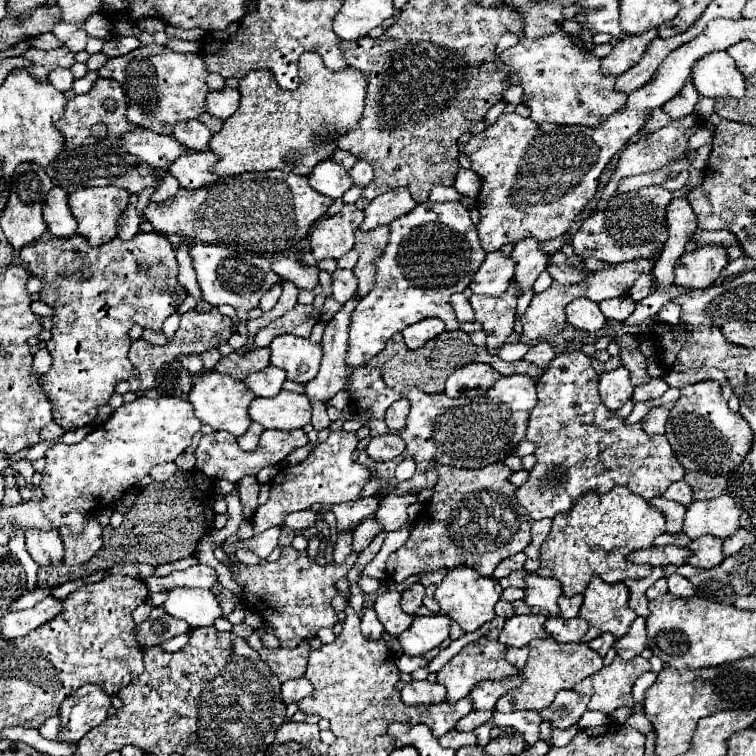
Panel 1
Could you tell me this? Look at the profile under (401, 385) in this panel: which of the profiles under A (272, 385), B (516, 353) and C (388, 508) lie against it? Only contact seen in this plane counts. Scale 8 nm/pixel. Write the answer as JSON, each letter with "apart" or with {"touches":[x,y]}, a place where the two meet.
{"A":"apart","B":{"touches":[509,361]},"C":"apart"}

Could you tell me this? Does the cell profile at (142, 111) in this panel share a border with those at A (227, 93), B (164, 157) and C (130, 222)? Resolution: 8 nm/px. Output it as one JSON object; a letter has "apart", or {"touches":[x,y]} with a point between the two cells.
{"A":{"touches":[205,100]},"B":{"touches":[155,131]},"C":"apart"}

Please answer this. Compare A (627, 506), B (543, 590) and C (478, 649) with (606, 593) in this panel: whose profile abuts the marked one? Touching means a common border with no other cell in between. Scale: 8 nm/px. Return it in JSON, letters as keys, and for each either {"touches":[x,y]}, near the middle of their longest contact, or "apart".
{"A":{"touches":[601,579]},"B":"apart","C":"apart"}

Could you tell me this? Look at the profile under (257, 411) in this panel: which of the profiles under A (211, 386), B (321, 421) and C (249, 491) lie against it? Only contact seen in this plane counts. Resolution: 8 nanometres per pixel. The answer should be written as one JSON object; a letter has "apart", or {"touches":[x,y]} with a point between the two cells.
{"A":{"touches":[248,410]},"B":{"touches":[311,413]},"C":"apart"}

